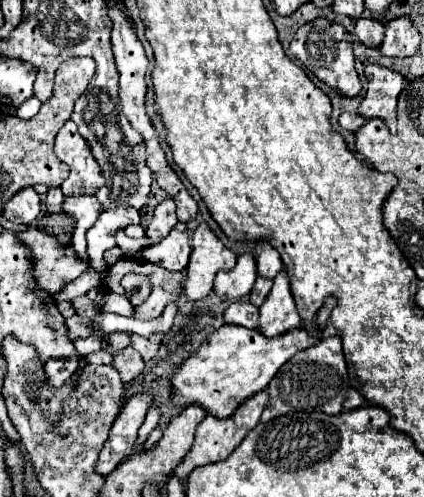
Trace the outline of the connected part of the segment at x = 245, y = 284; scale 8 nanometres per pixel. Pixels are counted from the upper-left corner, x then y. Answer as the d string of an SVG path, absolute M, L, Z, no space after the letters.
M250 253L240 255L238 263L232 271L220 271L218 277L214 279L214 293L224 299L224 301L234 301L246 297L256 279L256 263Z

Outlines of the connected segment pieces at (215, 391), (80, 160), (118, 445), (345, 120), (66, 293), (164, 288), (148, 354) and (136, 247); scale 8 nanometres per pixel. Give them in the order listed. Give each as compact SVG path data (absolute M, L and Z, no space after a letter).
M222 325L210 333L198 351L194 351L170 377L172 401L180 407L200 405L216 419L226 419L242 405L242 401L256 395L258 391L264 391L278 369L294 353L308 349L314 343L318 343L318 337L308 335L304 327L292 329L276 339L268 339L256 329Z
M68 121L60 129L54 149L58 159L70 167L68 179L60 185L64 191L64 197L94 195L98 187L102 187L104 179L100 173L100 165L90 155L90 147L78 133L74 121Z
M148 393L136 395L132 397L124 409L122 415L118 415L118 419L114 421L110 435L104 443L104 449L100 451L98 463L96 463L96 473L106 477L110 475L128 455L134 453L134 443L136 443L136 433L148 413L152 397Z
M342 113L342 117L338 119L338 123L340 123L342 129L348 129L348 131L356 133L366 123L366 119L360 117L358 113Z
M88 267L78 279L66 283L66 285L54 295L54 299L56 299L56 301L74 301L74 297L86 295L92 287L98 287L98 285L100 285L100 275L98 275L92 267Z
M134 261L134 271L148 275L150 277L150 285L152 285L152 293L146 299L146 303L142 303L140 307L134 309L134 317L136 319L156 319L162 315L164 307L168 301L178 301L182 295L182 281L184 275L182 273L172 273L166 271L158 265L152 263L138 263Z
M130 335L130 345L142 355L144 361L150 361L150 359L156 355L162 339L164 339L164 335L150 335L150 337Z
M118 231L118 233L116 233L116 241L118 241L118 247L122 249L124 255L134 255L134 253L140 251L142 247L149 245L146 237L141 238L141 240L130 239L130 237L126 237L124 231Z

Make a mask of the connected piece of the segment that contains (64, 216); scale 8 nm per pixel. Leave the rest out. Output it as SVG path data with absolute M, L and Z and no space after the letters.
M56 213L56 215L48 215L48 217L42 217L38 219L38 229L52 235L52 233L62 233L66 231L68 235L74 233L74 221L68 213Z

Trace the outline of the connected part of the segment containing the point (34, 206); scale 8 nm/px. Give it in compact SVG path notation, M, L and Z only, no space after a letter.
M22 189L18 191L8 203L2 213L8 221L30 225L40 215L40 195L34 189Z

